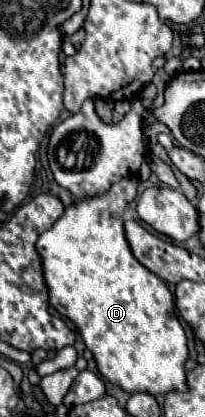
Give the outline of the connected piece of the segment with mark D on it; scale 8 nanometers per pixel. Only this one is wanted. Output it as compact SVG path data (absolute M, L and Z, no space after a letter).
M125 177L125 179L117 181L117 183L109 189L109 193L103 193L103 195L99 195L99 197L85 199L85 201L81 201L81 203L75 203L75 205L67 207L65 213L55 221L55 225L53 225L51 229L47 229L47 231L39 237L39 241L37 241L37 251L39 251L39 255L43 257L43 275L45 275L45 283L47 283L47 287L49 287L51 305L53 305L61 315L69 317L69 319L77 325L77 329L79 329L79 333L81 333L81 337L83 337L87 349L93 353L93 357L95 357L95 361L97 361L99 373L101 373L111 385L117 385L117 387L121 387L121 389L127 391L127 393L149 393L149 395L157 397L157 395L165 395L165 393L169 393L169 391L185 391L185 389L187 389L185 361L187 361L187 357L189 357L189 351L187 351L187 337L185 337L185 331L183 331L183 327L179 325L177 315L175 315L173 295L171 295L169 287L165 285L163 279L159 279L155 273L151 273L147 267L143 267L143 265L133 257L133 253L131 253L131 249L129 249L129 243L127 243L127 239L125 239L123 211L125 211L127 203L131 203L131 201L135 199L135 195L137 195L137 181L131 179L131 177Z

